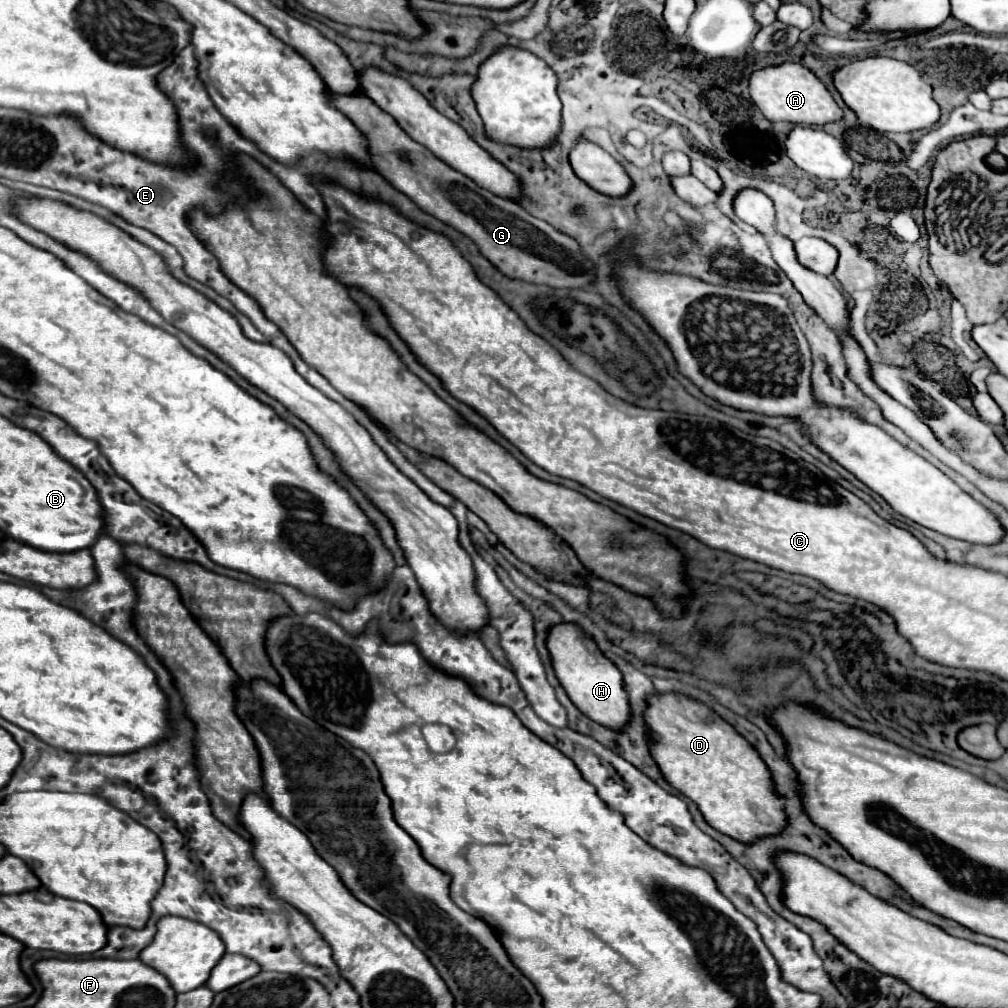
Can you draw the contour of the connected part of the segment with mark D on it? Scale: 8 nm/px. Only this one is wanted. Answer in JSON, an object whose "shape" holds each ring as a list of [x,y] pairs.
{"shape":[[[654,695],[648,701],[646,723],[652,729],[652,755],[660,765],[662,775],[672,787],[698,805],[710,827],[742,841],[744,845],[758,841],[758,837],[782,833],[782,825],[786,825],[786,809],[782,809],[782,797],[774,793],[768,765],[758,755],[756,747],[736,733],[736,729],[720,719],[710,707],[682,695]]]}

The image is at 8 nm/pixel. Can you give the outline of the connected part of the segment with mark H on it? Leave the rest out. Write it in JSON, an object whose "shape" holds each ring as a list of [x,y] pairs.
{"shape":[[[556,625],[548,635],[548,651],[560,685],[566,689],[570,701],[592,721],[606,725],[608,729],[620,729],[630,721],[630,699],[624,689],[624,679],[618,667],[602,655],[596,643],[578,625]]]}

